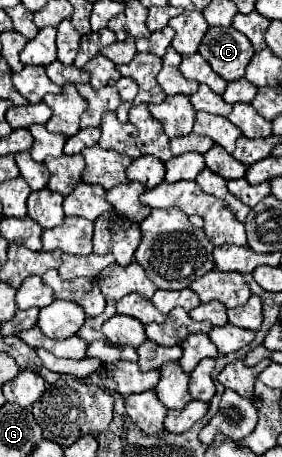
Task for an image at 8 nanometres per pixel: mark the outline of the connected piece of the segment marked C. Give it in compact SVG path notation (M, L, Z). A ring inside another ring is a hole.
M209 27L199 45L199 53L225 81L237 81L245 75L245 67L255 49L251 41L233 27Z

